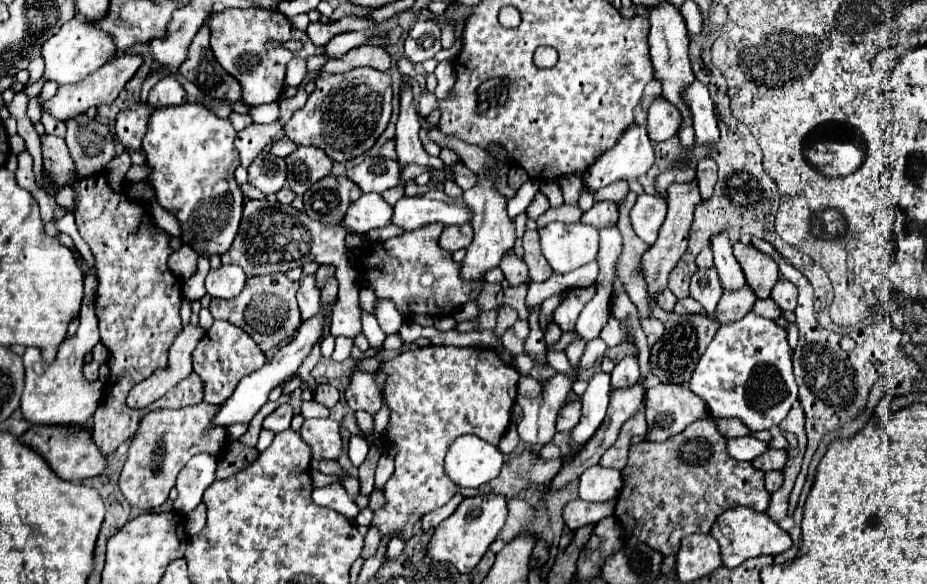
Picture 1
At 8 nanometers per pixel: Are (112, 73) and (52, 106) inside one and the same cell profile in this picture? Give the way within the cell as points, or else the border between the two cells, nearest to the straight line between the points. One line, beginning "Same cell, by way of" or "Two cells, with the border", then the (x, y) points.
Same cell, by way of (73, 97), (65, 105)

